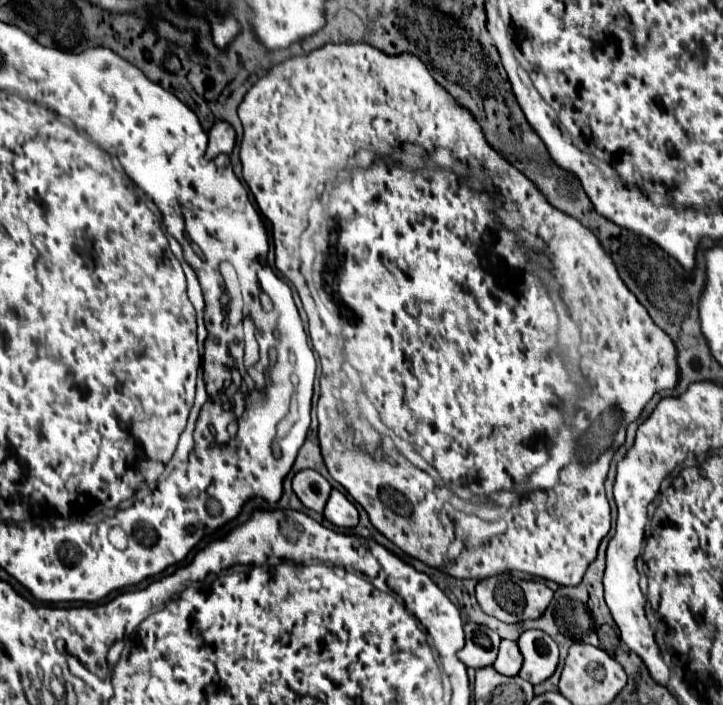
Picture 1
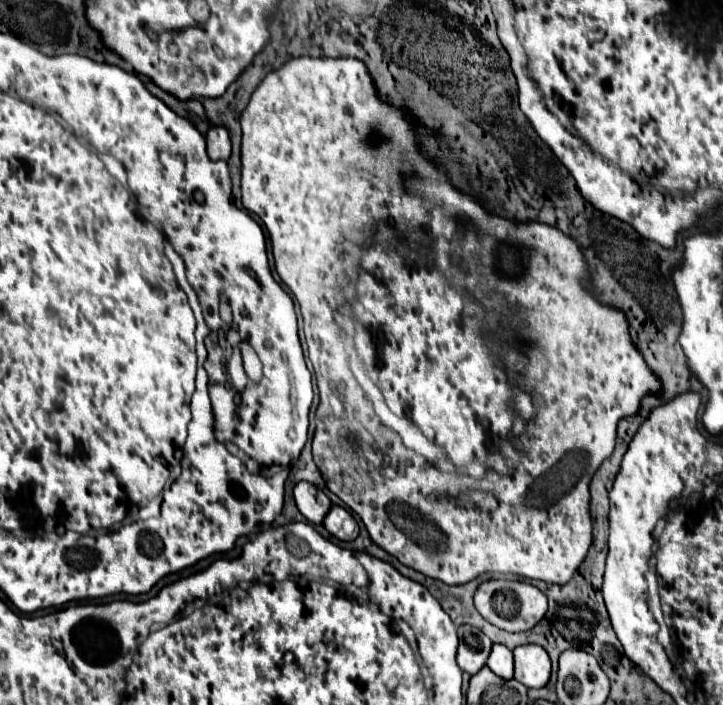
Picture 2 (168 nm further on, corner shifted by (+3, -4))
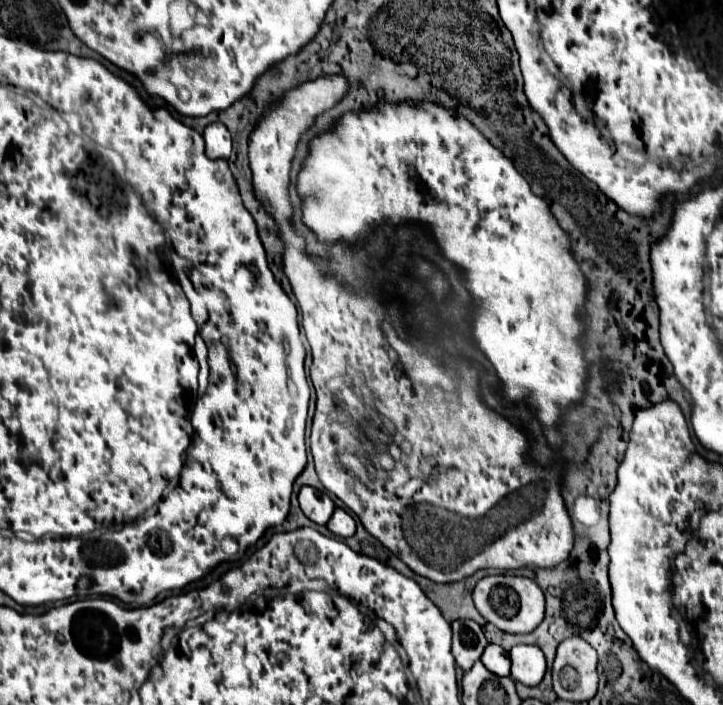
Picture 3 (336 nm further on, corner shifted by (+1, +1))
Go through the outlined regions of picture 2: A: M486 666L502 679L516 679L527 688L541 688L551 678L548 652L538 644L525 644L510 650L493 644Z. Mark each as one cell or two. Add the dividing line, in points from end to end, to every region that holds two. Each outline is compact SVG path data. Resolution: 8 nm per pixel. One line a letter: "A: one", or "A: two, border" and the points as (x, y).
A: two, border (512, 650), (513, 664), (513, 678)

